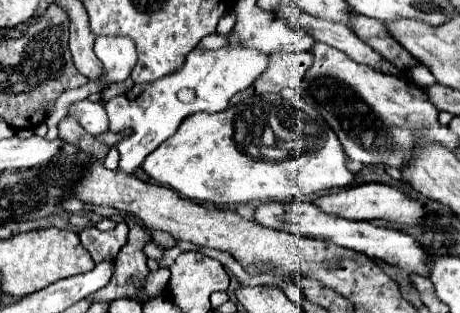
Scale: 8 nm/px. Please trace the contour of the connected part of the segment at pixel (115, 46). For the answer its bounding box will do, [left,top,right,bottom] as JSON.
[95,35,137,83]

